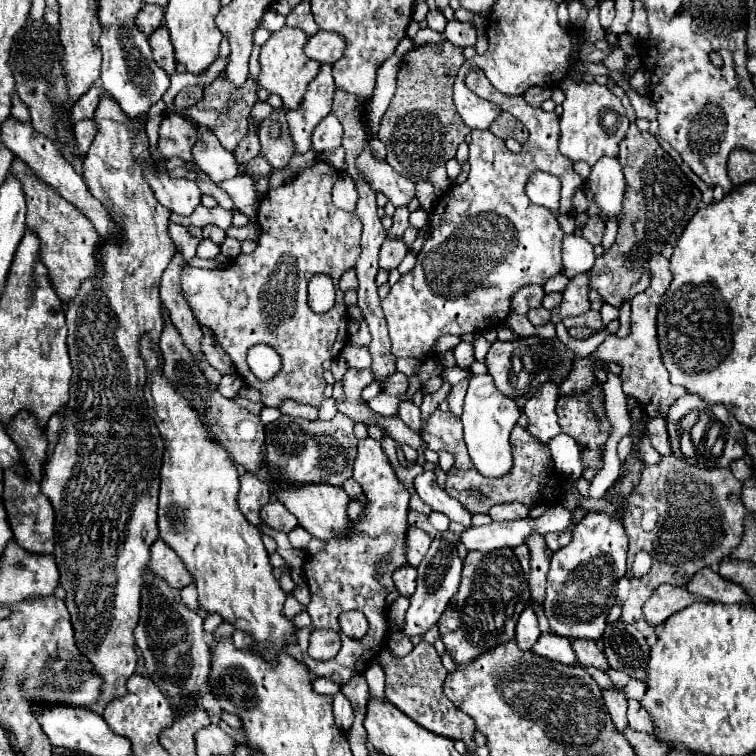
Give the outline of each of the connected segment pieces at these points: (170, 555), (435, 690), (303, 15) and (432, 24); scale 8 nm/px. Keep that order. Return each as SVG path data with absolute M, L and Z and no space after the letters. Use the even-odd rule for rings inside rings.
M162 539L154 541L150 553L152 553L150 559L152 571L156 571L156 575L160 575L166 583L172 583L172 587L180 587L180 589L192 583L192 575L184 567L182 559Z
M420 641L406 657L396 657L386 647L380 651L378 659L386 673L386 699L390 703L394 703L402 713L406 713L410 719L430 729L432 733L448 739L460 739L470 751L476 749L476 743L472 741L472 733L476 731L472 719L466 717L458 707L454 707L446 695L442 695L442 685L448 671L444 669L440 655L436 653L432 643Z
M302 1L298 3L290 15L286 17L286 25L288 27L298 27L302 29L308 37L312 37L314 33L318 33L318 27L316 27L316 21L312 17L312 11L310 11L310 3L308 1Z
M438 9L428 11L426 21L428 21L428 27L430 27L432 31L438 31L438 33L444 31L444 27L446 27L446 19L444 19L444 15L442 15Z

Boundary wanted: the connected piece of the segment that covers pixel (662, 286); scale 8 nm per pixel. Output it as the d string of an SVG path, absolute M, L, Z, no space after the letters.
M660 253L652 255L648 261L648 271L650 271L650 289L656 291L658 295L662 295L672 281L672 271L670 271L668 259L664 259Z

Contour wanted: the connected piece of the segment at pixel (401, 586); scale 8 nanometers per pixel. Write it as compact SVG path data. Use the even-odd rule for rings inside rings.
M408 565L408 567L402 567L400 571L396 571L394 585L402 597L412 597L416 591L416 569Z

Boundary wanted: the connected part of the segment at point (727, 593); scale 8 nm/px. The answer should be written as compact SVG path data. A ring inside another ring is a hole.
M704 569L704 571L700 571L700 575L694 575L692 583L688 583L686 589L692 591L694 595L714 601L714 603L726 603L726 605L750 603L752 605L752 599L740 585L720 577L712 569Z

